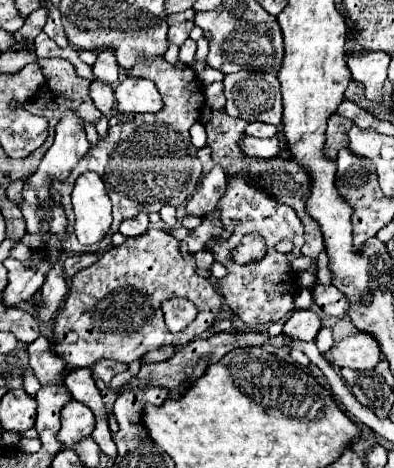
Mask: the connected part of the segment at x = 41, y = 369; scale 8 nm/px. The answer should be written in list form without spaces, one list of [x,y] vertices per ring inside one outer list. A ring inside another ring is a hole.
[[[41,335],[37,341],[33,341],[27,347],[27,351],[33,373],[41,381],[41,385],[63,383],[63,377],[59,377],[59,357],[51,357],[50,341]]]

